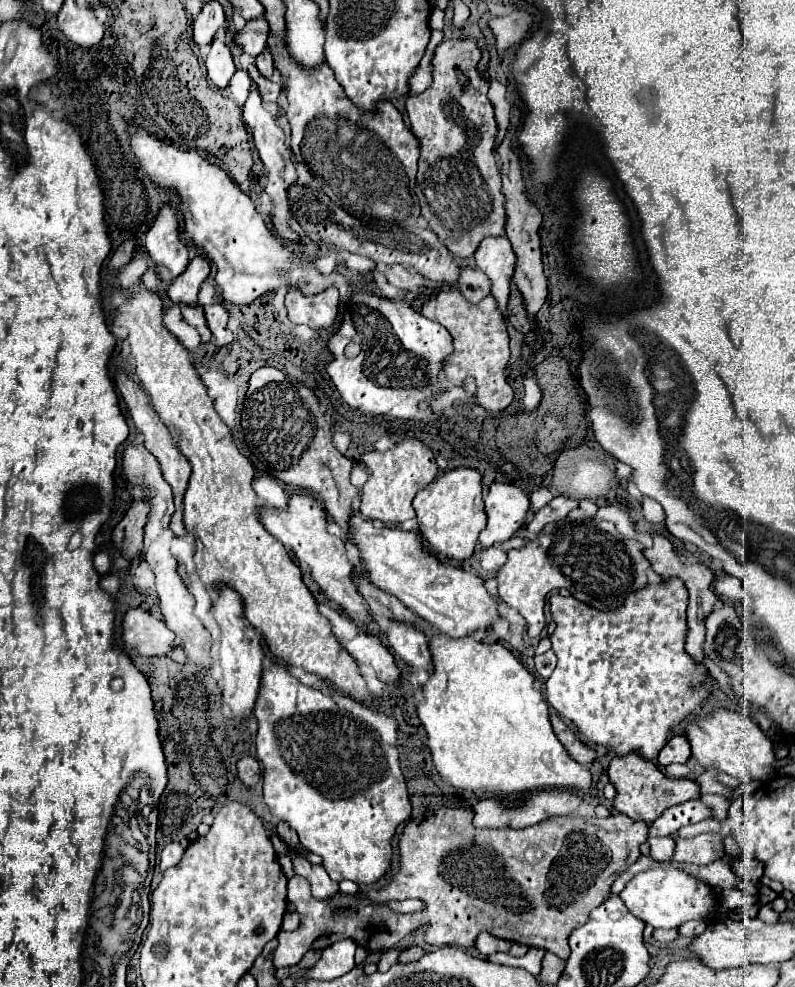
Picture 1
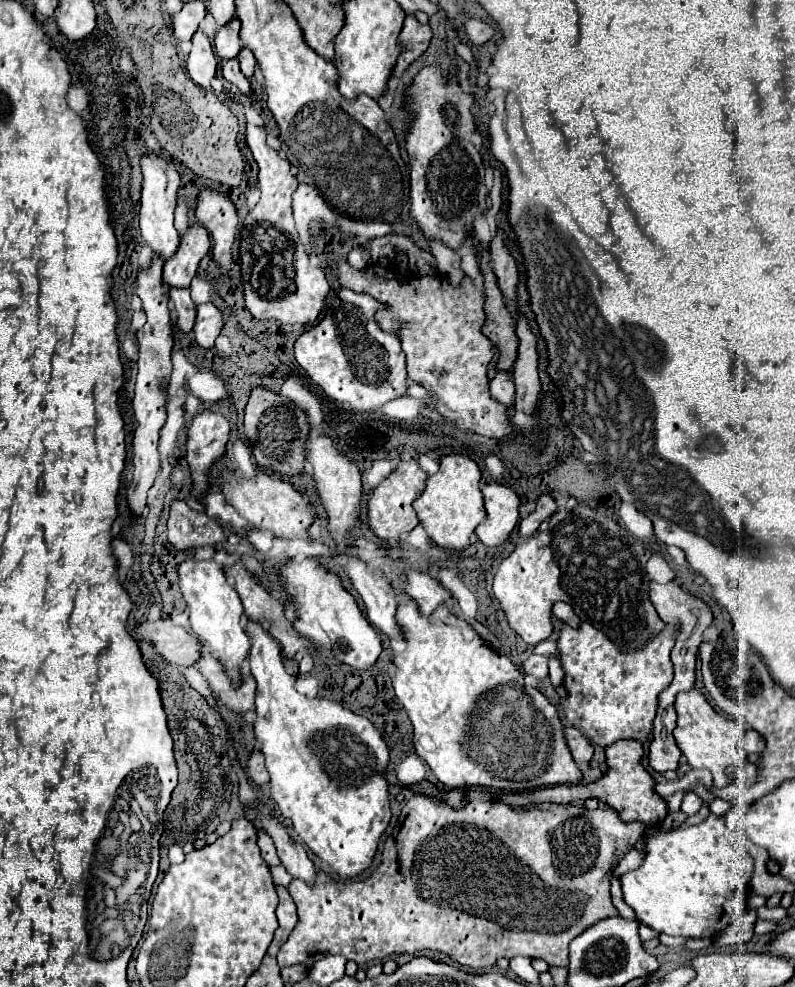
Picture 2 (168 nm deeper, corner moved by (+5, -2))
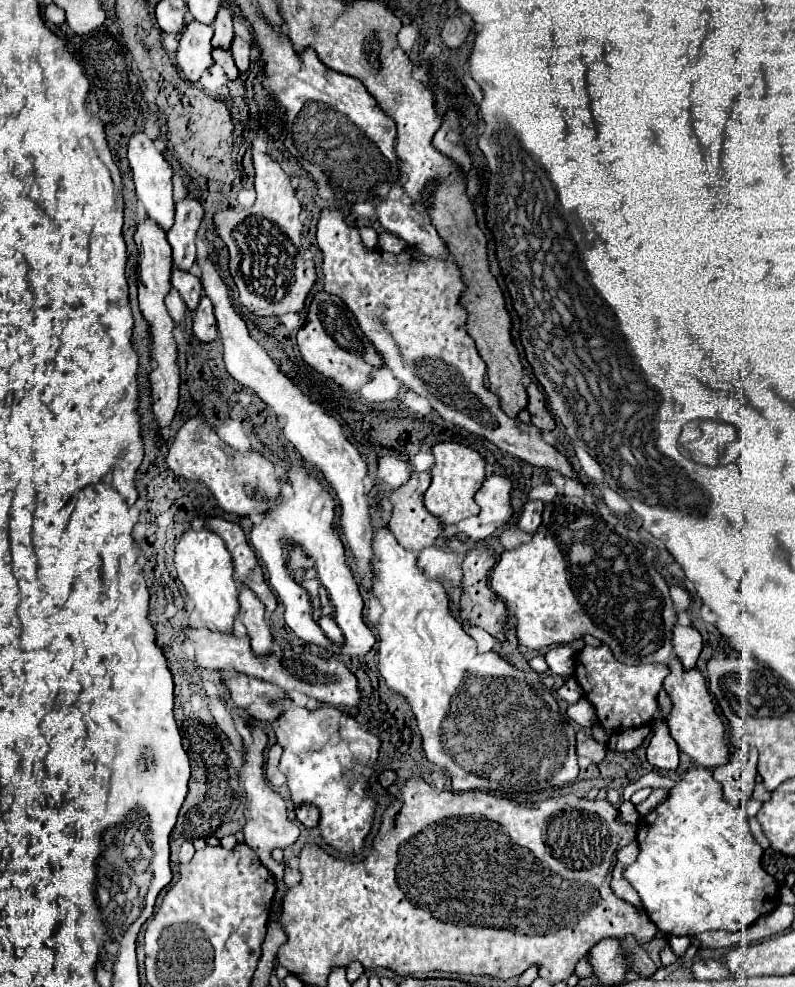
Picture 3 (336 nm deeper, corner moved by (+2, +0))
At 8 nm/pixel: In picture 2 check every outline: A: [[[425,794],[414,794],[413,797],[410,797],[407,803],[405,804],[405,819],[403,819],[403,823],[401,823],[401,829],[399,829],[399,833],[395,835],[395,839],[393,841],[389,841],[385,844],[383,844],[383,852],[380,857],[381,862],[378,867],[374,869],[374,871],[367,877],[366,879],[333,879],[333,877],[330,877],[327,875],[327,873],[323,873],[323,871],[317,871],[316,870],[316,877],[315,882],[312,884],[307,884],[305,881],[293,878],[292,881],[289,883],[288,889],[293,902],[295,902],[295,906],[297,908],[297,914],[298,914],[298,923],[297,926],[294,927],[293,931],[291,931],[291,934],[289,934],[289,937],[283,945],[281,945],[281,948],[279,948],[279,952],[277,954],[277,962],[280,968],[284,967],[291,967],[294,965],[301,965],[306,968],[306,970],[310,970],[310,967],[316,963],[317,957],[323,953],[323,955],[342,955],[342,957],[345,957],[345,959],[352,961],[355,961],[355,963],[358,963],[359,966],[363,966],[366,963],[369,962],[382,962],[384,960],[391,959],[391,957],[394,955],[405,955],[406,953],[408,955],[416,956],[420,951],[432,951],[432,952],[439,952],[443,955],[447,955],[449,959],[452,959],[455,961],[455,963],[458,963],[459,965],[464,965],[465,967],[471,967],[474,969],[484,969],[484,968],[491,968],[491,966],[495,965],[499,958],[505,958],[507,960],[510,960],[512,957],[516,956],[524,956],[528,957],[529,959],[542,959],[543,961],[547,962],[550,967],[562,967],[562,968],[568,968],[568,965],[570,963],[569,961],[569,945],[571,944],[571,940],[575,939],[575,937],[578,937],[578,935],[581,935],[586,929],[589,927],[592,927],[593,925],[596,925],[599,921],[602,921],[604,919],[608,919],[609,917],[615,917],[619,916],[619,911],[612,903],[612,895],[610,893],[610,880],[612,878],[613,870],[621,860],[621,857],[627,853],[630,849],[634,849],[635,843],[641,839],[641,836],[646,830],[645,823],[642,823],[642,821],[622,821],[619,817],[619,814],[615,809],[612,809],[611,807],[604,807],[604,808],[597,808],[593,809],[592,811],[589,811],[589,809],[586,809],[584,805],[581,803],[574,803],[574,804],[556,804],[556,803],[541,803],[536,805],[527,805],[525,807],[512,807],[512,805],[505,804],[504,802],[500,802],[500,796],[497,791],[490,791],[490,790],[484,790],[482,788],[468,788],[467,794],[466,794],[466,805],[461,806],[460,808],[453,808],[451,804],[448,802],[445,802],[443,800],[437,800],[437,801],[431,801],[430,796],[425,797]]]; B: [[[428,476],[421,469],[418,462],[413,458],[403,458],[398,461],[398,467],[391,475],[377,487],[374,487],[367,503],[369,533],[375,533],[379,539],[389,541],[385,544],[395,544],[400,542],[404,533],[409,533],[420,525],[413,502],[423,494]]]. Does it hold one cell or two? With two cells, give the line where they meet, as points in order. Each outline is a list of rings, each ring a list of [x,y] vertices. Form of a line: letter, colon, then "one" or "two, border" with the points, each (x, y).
A: one
B: one

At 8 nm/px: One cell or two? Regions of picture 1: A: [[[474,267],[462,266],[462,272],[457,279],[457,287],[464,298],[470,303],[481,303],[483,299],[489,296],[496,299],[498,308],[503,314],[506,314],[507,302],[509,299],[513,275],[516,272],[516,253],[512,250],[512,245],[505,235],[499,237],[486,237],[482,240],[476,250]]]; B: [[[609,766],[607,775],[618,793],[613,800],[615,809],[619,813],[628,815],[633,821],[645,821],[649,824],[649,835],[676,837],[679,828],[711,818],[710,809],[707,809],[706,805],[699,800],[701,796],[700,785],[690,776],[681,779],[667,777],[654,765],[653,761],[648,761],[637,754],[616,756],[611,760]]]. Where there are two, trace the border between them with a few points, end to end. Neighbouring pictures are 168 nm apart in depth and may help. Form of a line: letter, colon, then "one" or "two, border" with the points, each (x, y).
A: two, border (474, 267), (481, 270), (489, 279), (491, 295)
B: two, border (698, 799), (690, 799), (669, 807), (649, 824)

